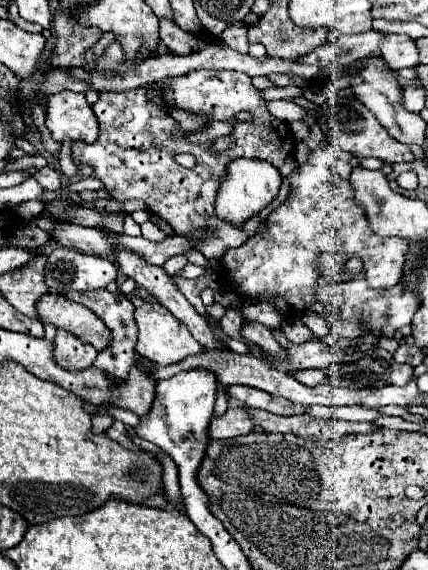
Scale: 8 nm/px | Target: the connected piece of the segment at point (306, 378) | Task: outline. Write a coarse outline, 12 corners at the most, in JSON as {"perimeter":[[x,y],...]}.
{"perimeter":[[303,369],[293,373],[297,381],[311,387],[325,383],[325,371]]}

